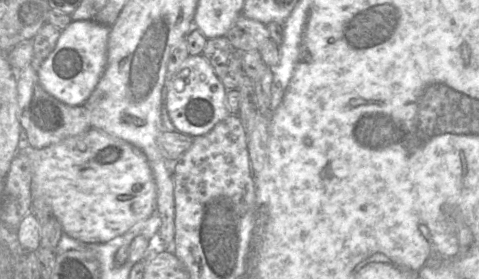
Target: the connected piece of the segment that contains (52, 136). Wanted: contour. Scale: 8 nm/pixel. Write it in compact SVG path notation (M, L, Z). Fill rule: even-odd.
M29 64L19 72L18 118L31 147L40 149L91 129L90 114L84 105L70 106L46 92L39 82L37 65Z

